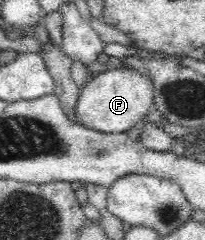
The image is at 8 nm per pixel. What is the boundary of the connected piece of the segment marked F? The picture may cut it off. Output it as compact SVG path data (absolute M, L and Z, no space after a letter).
M129 65L100 68L89 76L86 86L80 91L76 119L81 126L102 133L127 133L134 126L139 126L140 120L152 106L153 99L153 82L148 74Z

